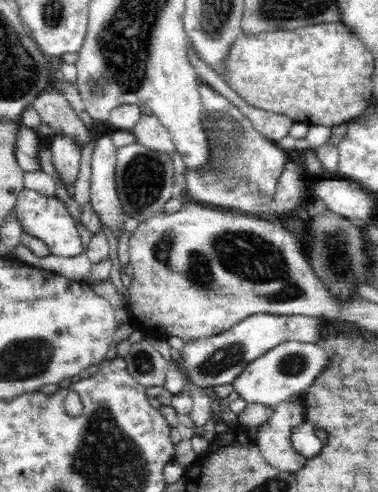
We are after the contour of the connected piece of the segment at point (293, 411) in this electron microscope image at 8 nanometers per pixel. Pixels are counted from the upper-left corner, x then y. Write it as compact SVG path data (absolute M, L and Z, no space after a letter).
M293 396L272 408L274 414L258 427L256 445L270 466L285 473L297 473L307 458L290 445L290 428L305 421L302 396Z

